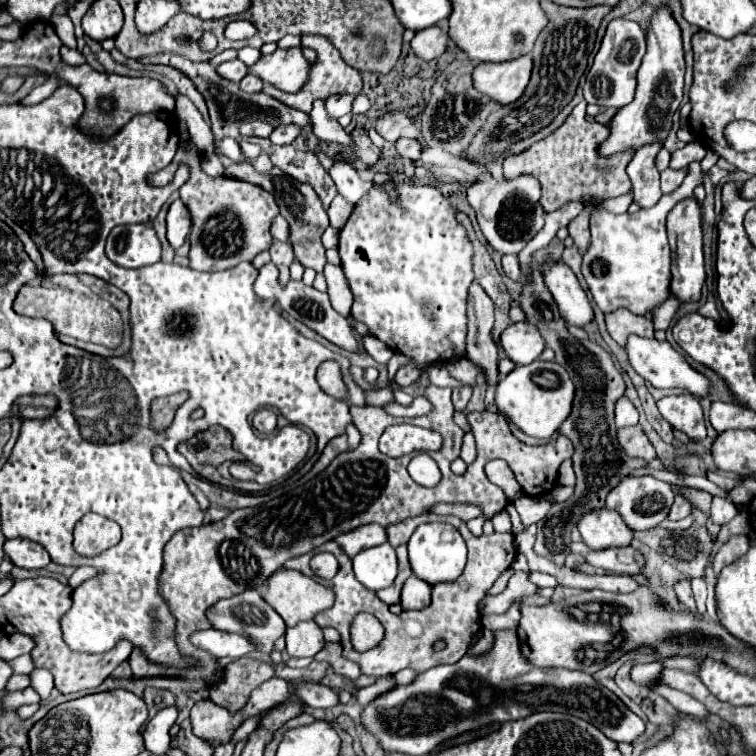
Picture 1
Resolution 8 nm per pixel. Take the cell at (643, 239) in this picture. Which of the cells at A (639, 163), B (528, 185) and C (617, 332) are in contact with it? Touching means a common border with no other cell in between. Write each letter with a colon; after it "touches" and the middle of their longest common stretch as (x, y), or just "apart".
A: touches (652, 205)
B: apart
C: touches (627, 309)

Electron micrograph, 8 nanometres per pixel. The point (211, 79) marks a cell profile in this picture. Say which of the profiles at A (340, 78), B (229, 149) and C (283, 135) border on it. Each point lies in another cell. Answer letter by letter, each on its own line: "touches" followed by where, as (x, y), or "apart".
A: touches (284, 103)
B: touches (226, 137)
C: touches (289, 124)

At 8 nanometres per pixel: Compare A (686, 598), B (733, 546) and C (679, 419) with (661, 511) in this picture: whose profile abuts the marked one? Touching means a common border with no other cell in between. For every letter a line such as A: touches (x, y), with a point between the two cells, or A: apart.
A: apart
B: apart
C: apart

